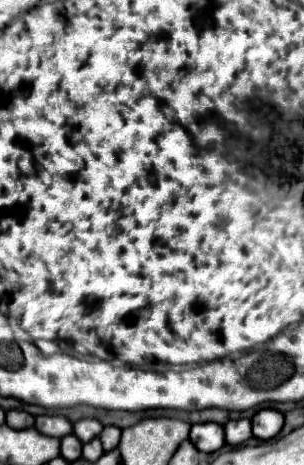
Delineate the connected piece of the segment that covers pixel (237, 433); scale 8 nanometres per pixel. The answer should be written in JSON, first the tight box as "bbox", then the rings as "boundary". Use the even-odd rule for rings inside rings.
{"bbox":[224,418,252,446],"boundary":[[[248,418],[230,420],[224,426],[224,430],[226,430],[226,444],[230,444],[230,446],[240,446],[252,436],[252,426],[250,426]]]}

